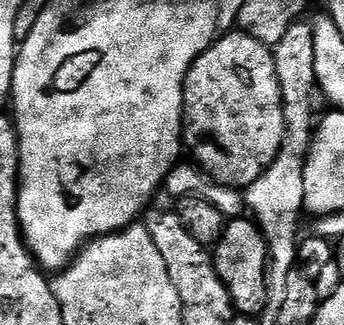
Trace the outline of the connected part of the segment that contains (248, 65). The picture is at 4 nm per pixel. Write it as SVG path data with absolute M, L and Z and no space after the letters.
M233 30L229 36L221 35L204 53L188 67L188 73L184 79L184 135L182 137L183 147L194 161L197 168L216 180L219 184L225 184L227 188L235 188L237 190L245 190L255 182L258 177L267 170L275 156L279 153L283 144L283 138L286 134L286 118L283 114L283 96L279 86L278 70L275 69L275 58L273 49L267 44L258 42L254 38L250 38L245 32Z

